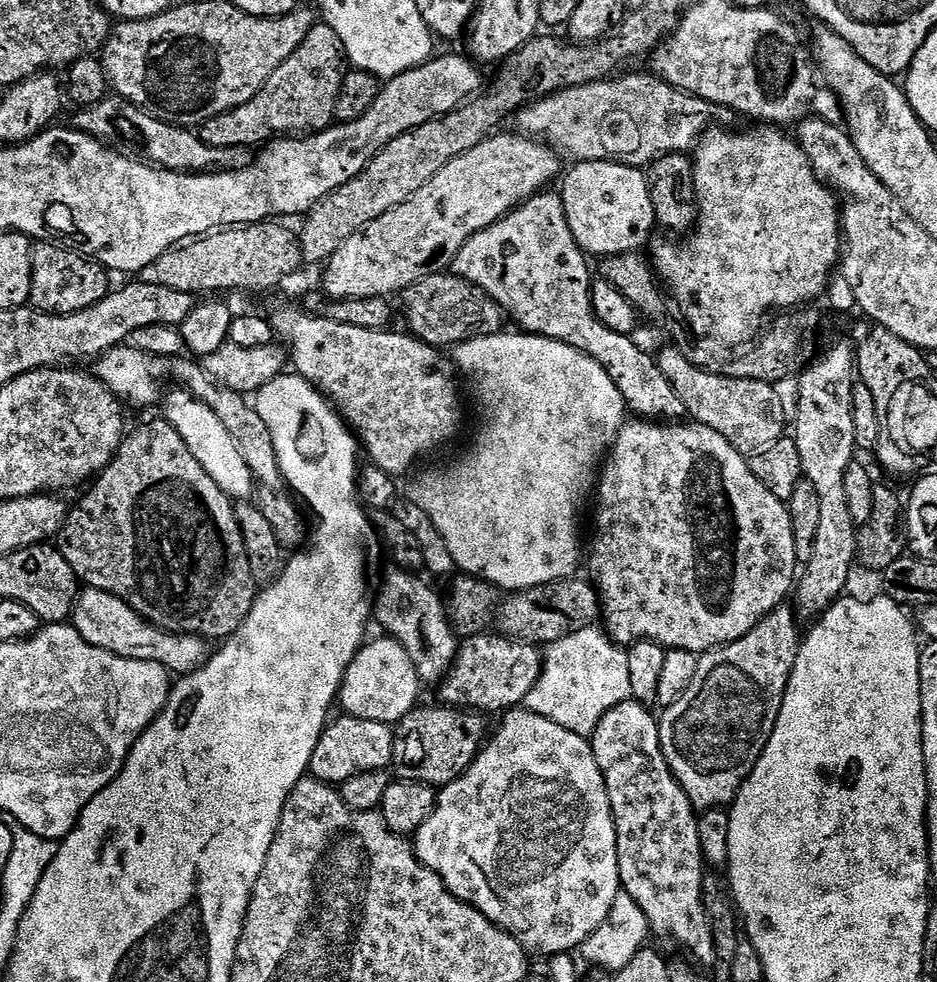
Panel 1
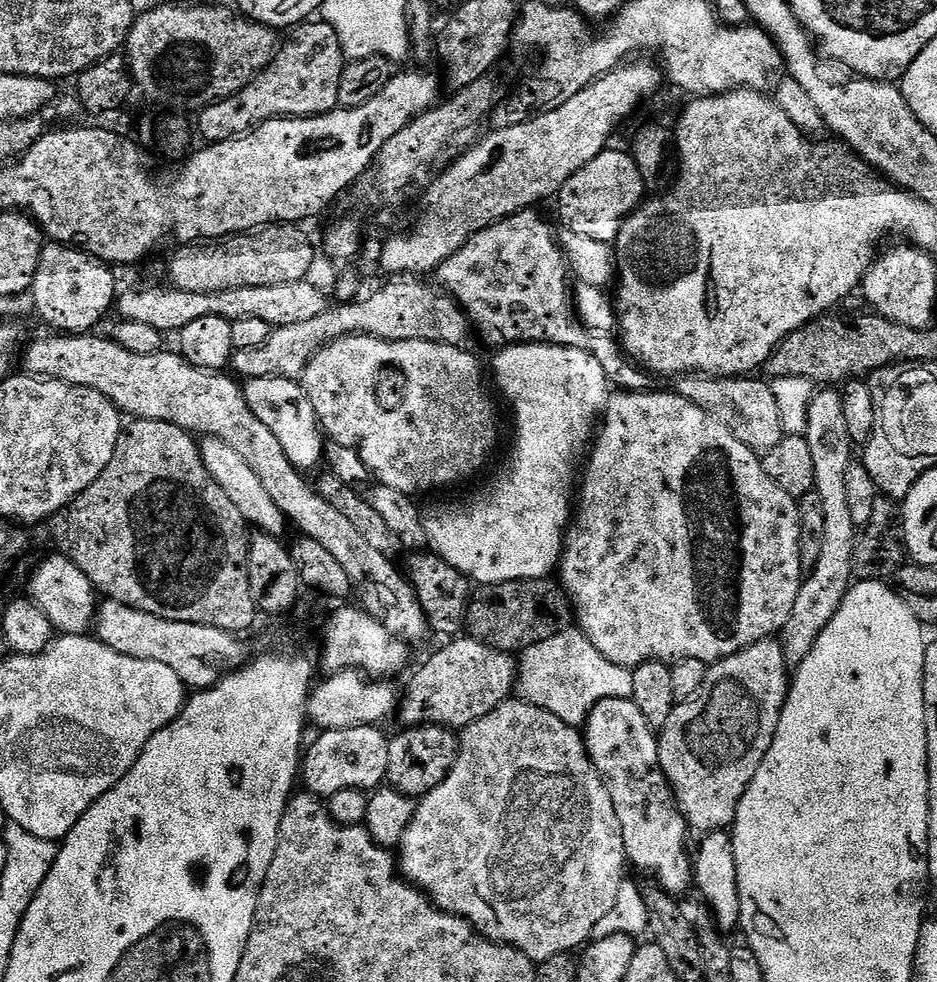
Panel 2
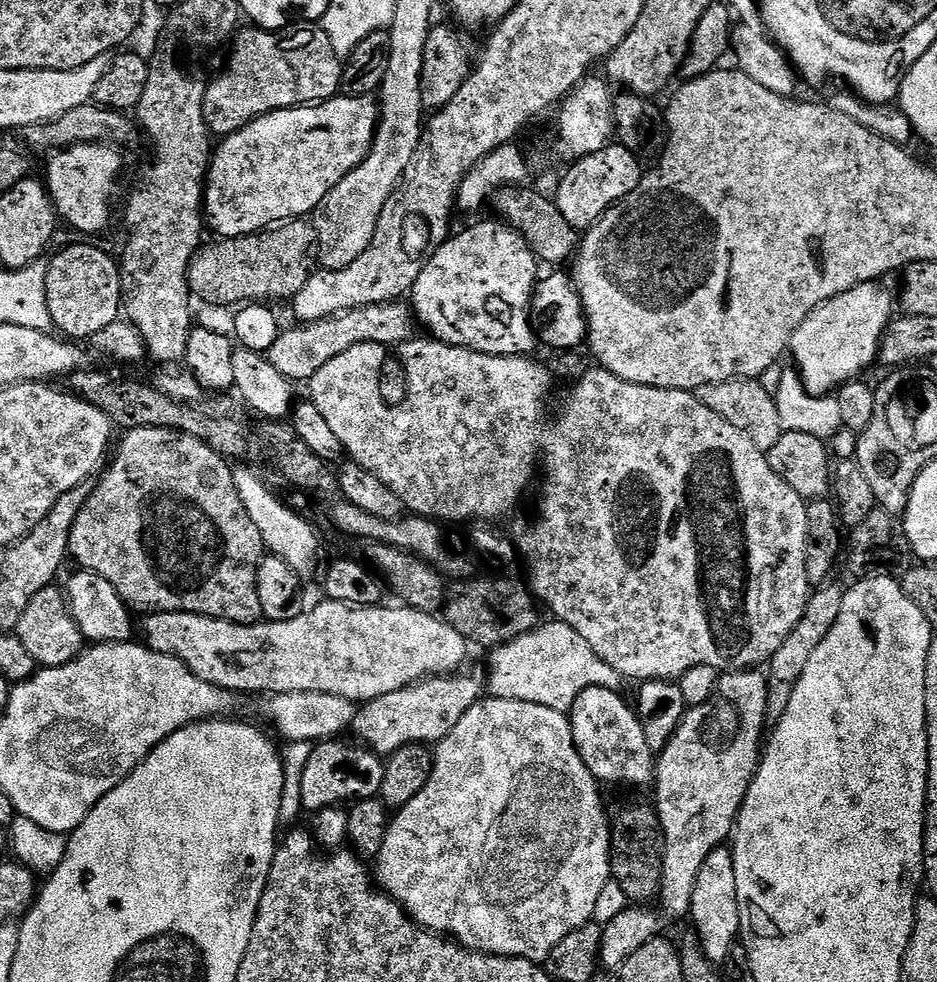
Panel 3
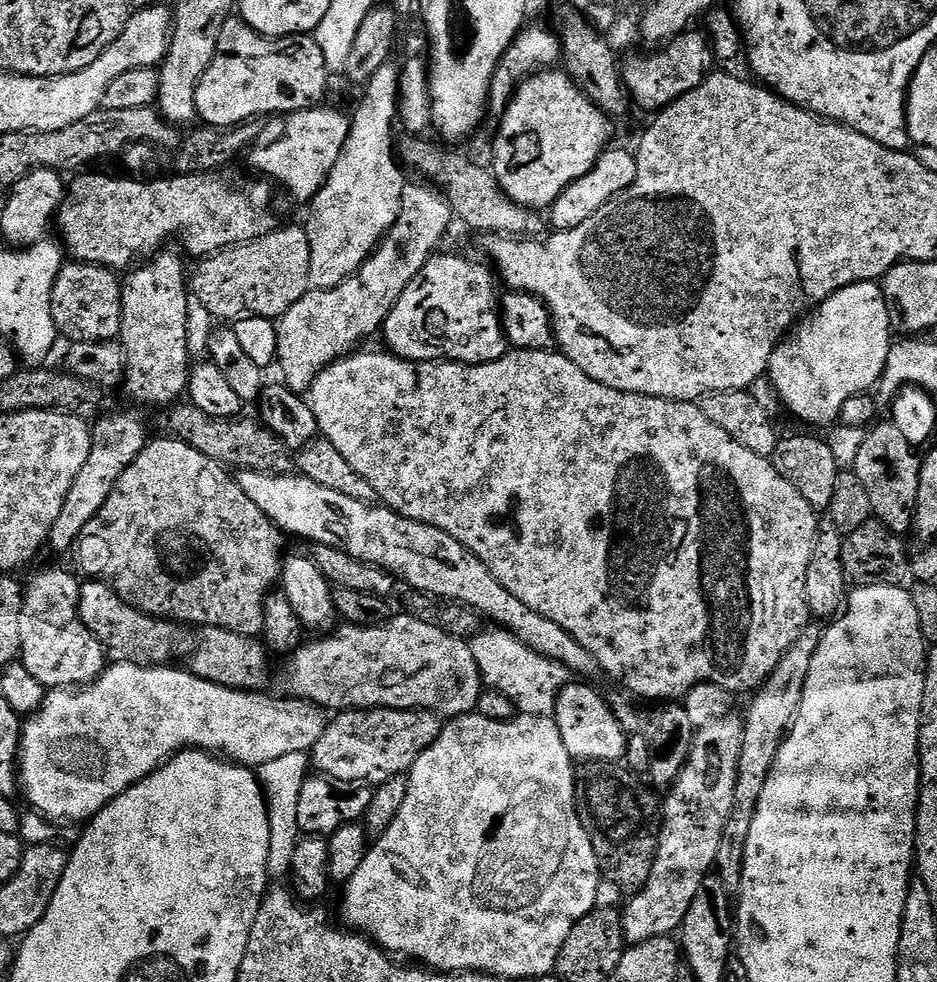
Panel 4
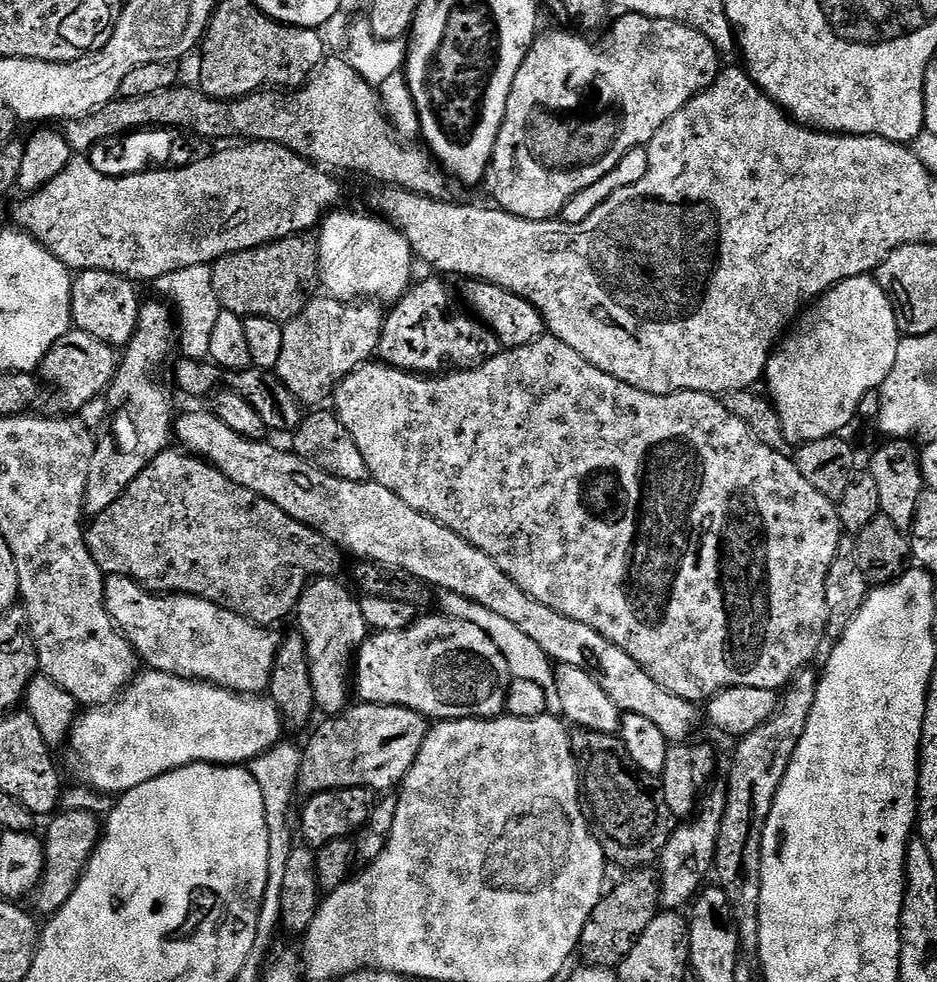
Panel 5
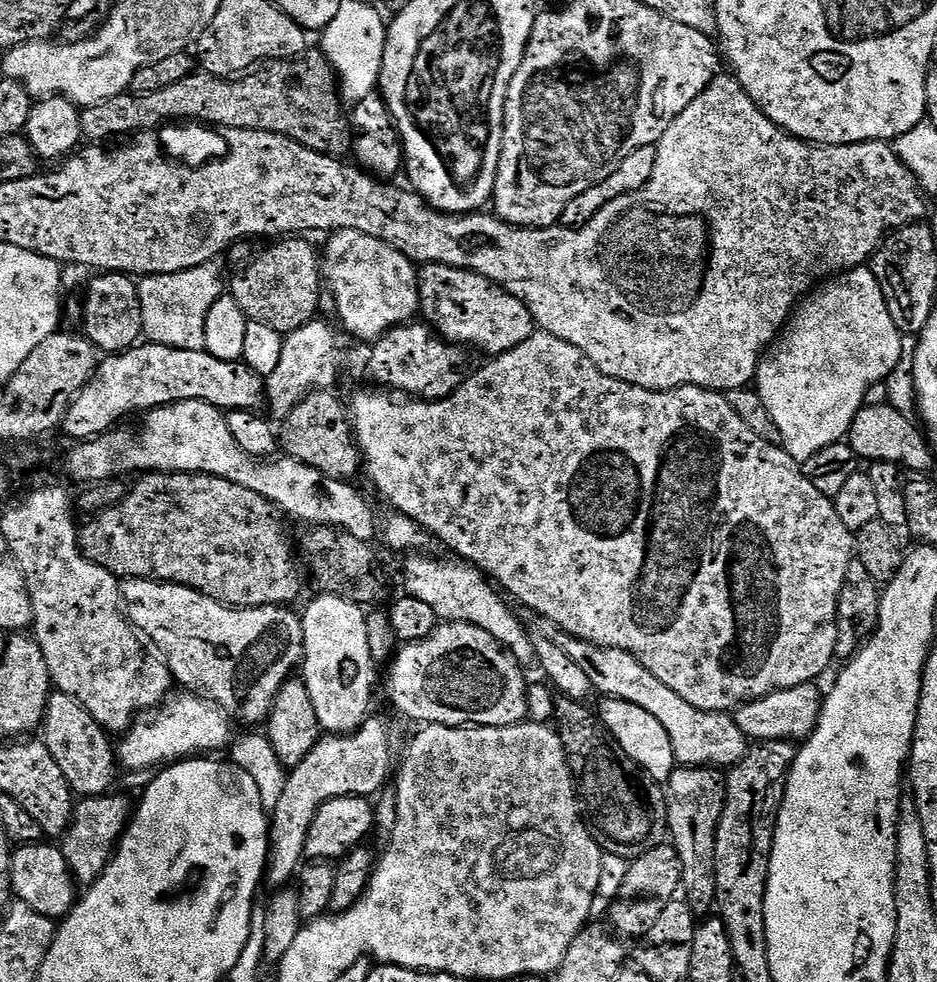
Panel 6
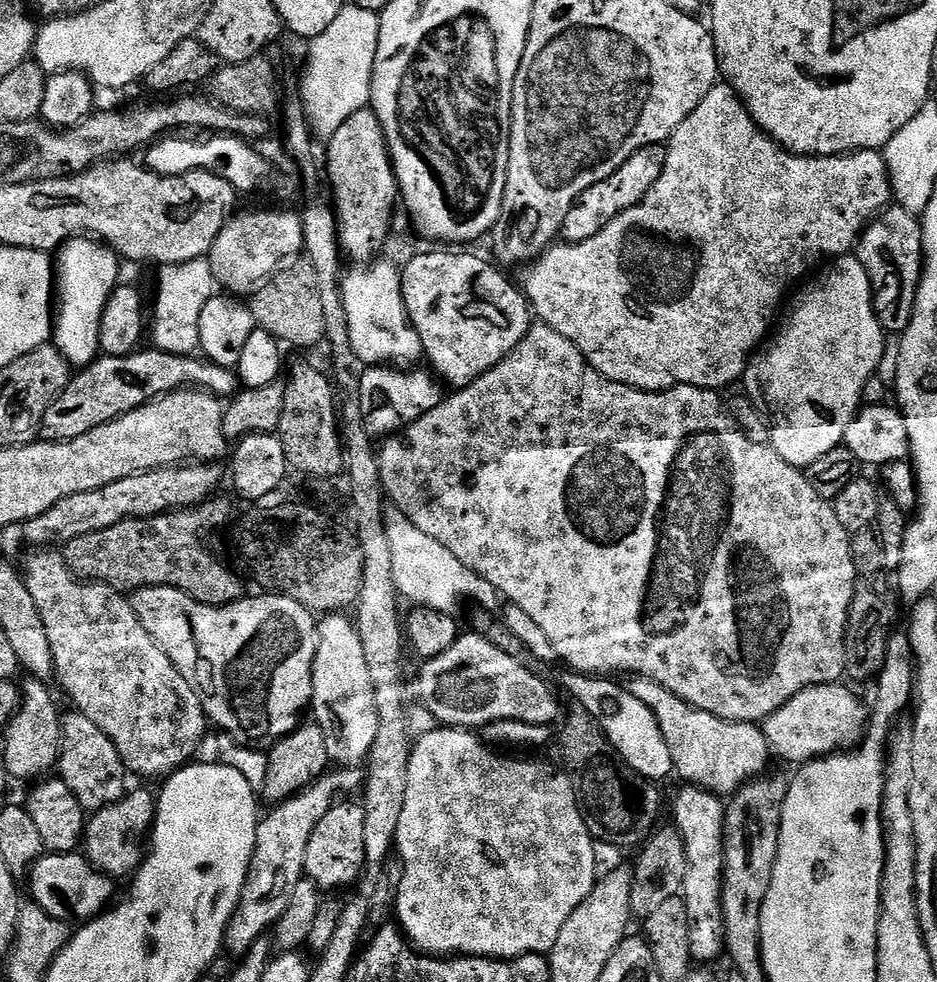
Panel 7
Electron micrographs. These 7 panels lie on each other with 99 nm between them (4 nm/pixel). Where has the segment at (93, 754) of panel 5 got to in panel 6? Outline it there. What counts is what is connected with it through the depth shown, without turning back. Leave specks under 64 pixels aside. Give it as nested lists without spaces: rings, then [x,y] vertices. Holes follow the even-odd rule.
[[[173,695],[161,704],[155,714],[149,715],[152,716],[149,720],[137,719],[132,727],[123,733],[121,740],[124,741],[118,744],[118,760],[123,767],[125,764],[136,772],[142,771],[143,768],[159,769],[161,766],[195,757],[197,754],[215,753],[212,752],[215,748],[229,747],[233,739],[233,725],[229,717],[208,701],[201,700],[199,696],[179,695]]]

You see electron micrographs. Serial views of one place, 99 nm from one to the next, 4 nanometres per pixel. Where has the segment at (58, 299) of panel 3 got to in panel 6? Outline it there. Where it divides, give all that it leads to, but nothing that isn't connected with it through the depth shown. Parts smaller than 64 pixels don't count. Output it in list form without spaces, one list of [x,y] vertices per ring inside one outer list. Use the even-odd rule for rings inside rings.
[[[106,272],[93,277],[84,296],[83,335],[93,348],[104,354],[123,353],[136,347],[144,336],[137,281],[123,272]]]

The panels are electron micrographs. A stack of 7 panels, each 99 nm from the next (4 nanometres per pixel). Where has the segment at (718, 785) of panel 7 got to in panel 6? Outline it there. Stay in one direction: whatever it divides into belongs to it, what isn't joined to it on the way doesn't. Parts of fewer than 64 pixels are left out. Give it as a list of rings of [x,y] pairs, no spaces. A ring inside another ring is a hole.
[[[537,619],[535,623],[540,631],[539,635],[565,652],[586,674],[591,687],[596,692],[600,691],[601,697],[624,699],[642,707],[647,713],[654,714],[670,736],[670,745],[673,746],[677,765],[689,768],[711,766],[728,770],[747,754],[750,741],[729,713],[707,712],[690,706],[686,698],[678,698],[678,694],[674,694],[670,686],[658,682],[658,678],[654,678],[654,674],[650,674],[650,670],[646,670],[646,666],[642,666],[642,662],[638,662],[634,654],[626,654],[626,650],[617,648],[598,648],[585,640],[566,634],[549,620]]]

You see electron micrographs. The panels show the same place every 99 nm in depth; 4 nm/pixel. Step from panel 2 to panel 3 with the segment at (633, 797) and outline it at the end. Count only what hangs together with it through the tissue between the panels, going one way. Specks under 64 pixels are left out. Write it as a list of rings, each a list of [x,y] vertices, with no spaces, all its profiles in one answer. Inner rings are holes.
[[[591,688],[582,690],[582,694],[575,699],[570,713],[572,737],[576,743],[578,754],[582,762],[590,770],[590,774],[598,782],[608,784],[629,784],[632,788],[640,788],[643,784],[651,785],[654,780],[654,753],[646,742],[644,728],[640,724],[640,717],[634,711],[633,705],[620,697],[619,691],[610,688]]]

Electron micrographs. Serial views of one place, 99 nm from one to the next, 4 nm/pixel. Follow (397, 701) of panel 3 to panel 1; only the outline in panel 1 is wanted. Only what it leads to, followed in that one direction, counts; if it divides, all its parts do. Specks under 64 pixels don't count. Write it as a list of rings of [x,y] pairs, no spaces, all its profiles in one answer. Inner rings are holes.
[[[483,634],[465,639],[456,649],[456,660],[439,685],[445,705],[461,710],[503,713],[527,701],[530,690],[538,682],[542,652],[535,644],[523,644],[499,634]]]

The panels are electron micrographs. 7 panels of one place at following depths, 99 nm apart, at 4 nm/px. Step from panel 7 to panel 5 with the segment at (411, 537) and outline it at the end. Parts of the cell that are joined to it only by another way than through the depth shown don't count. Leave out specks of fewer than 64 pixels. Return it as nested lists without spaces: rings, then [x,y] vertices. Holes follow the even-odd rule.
[[[445,592],[439,595],[439,611],[446,616],[458,618],[459,621],[471,622],[478,629],[486,632],[487,636],[499,648],[499,652],[506,660],[509,675],[513,679],[530,680],[536,682],[546,692],[547,713],[549,715],[563,715],[561,699],[556,690],[555,667],[548,655],[536,642],[531,641],[518,626],[511,625],[506,618],[501,618],[494,610],[489,610],[486,606],[480,606],[473,600],[462,598],[461,595],[453,592]]]

